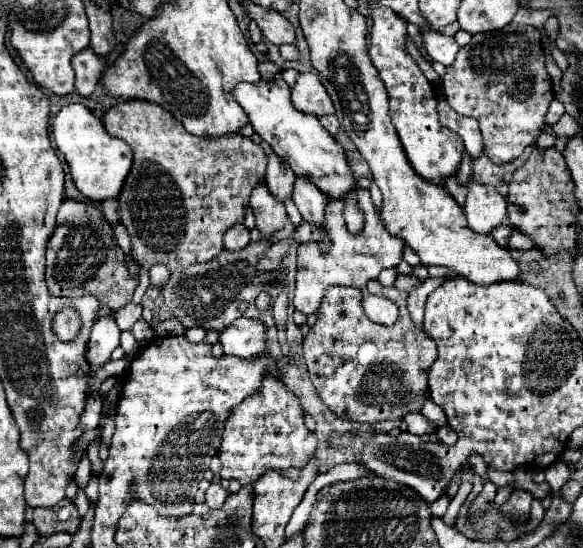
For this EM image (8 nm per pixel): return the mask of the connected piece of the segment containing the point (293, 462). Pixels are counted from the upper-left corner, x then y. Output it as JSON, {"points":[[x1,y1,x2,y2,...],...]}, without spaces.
{"points":[[264,375,264,383,256,395,236,405,224,425,222,445,218,449,222,461,222,479,238,479,242,487,256,483,262,471,304,467,318,451,318,439,304,425,304,409,300,399,284,387,274,375]]}

